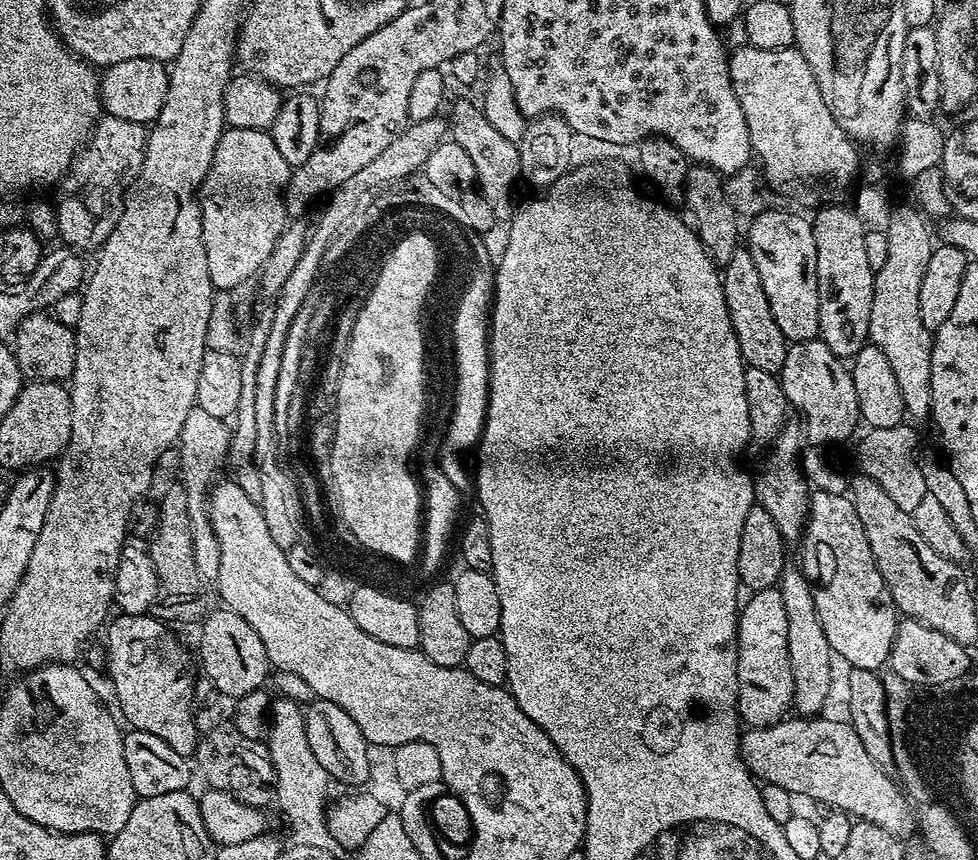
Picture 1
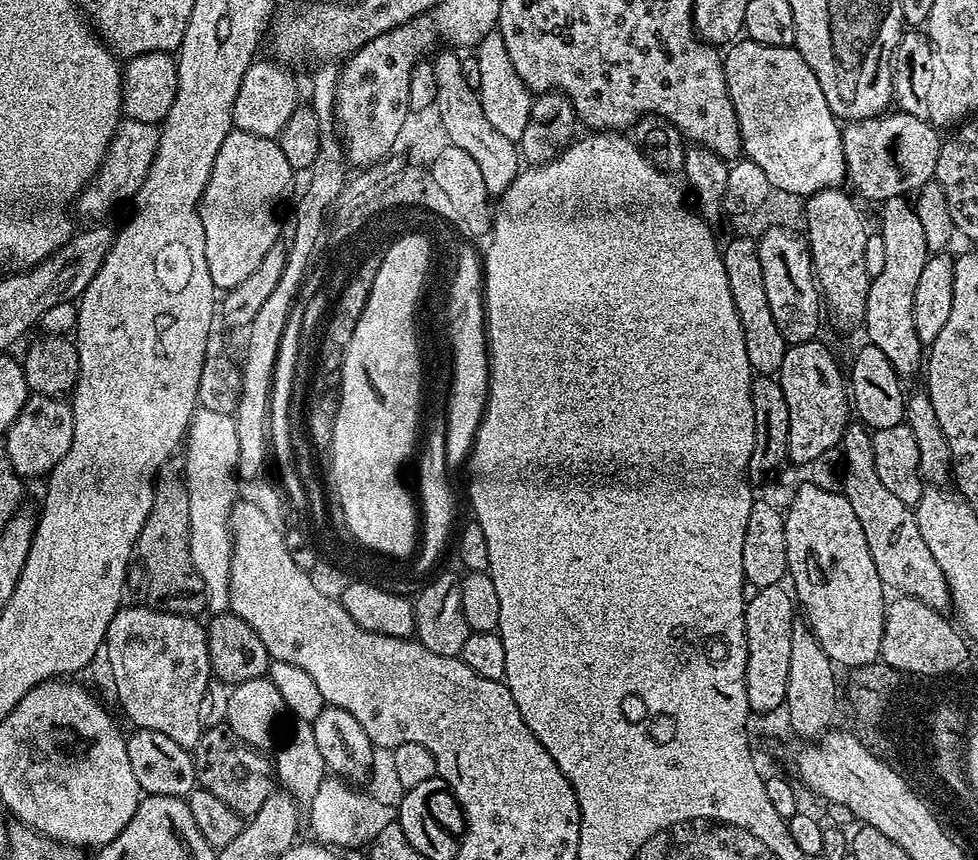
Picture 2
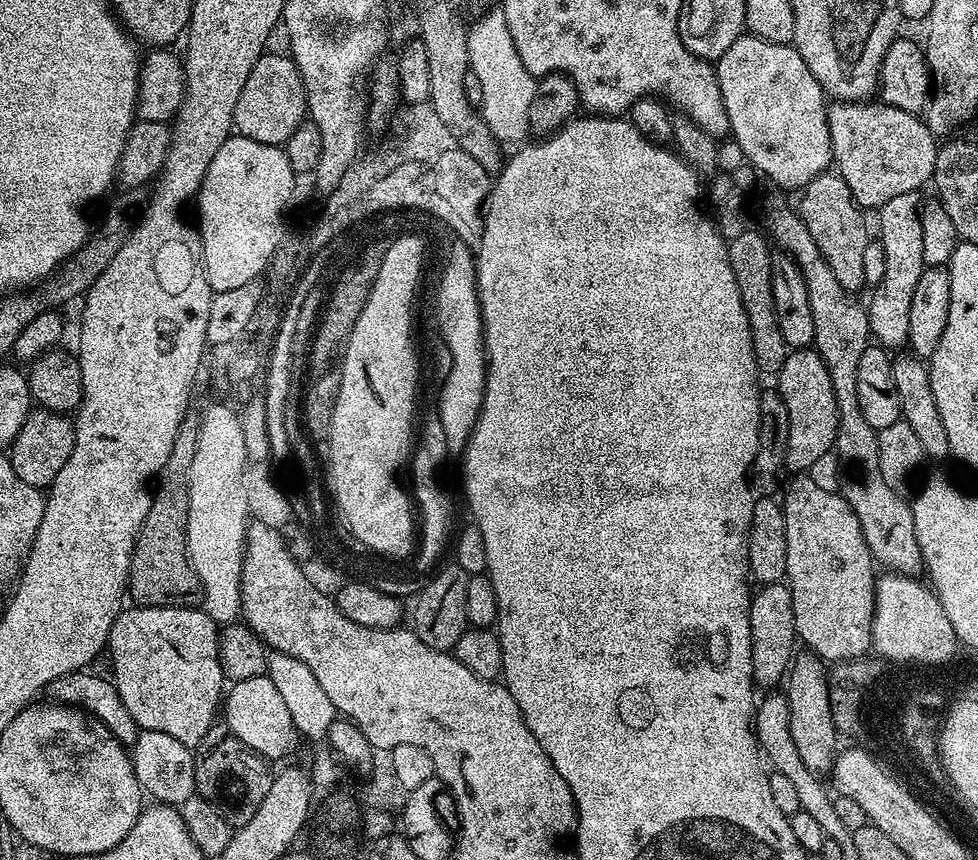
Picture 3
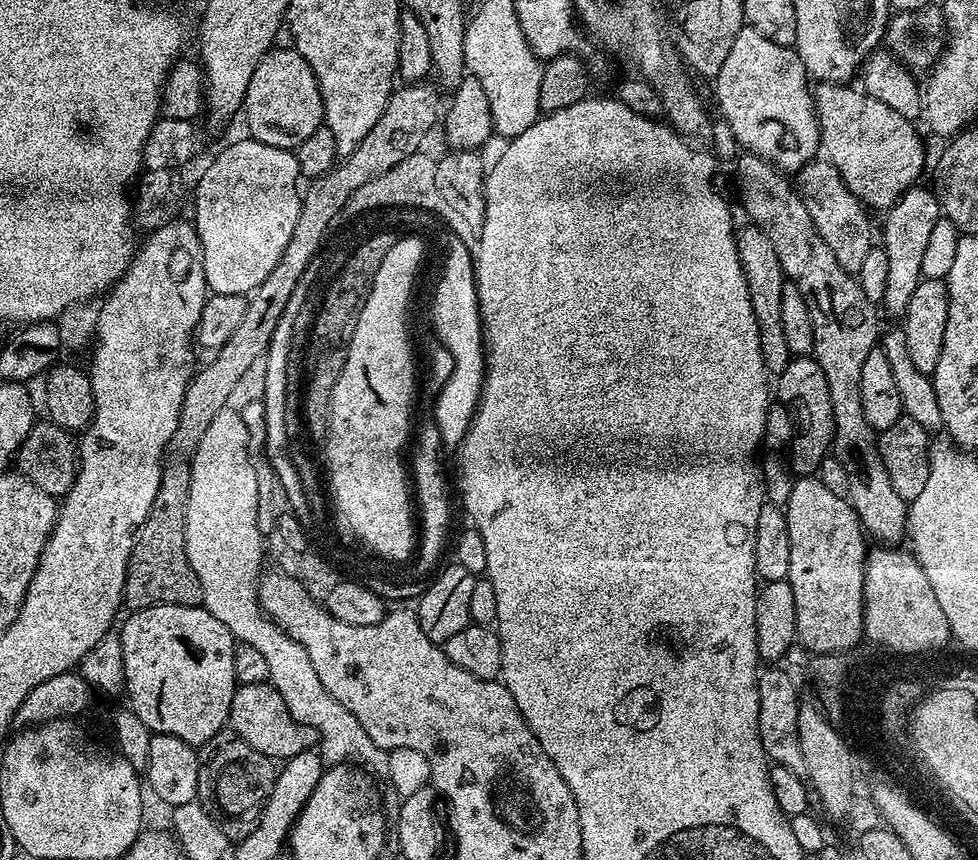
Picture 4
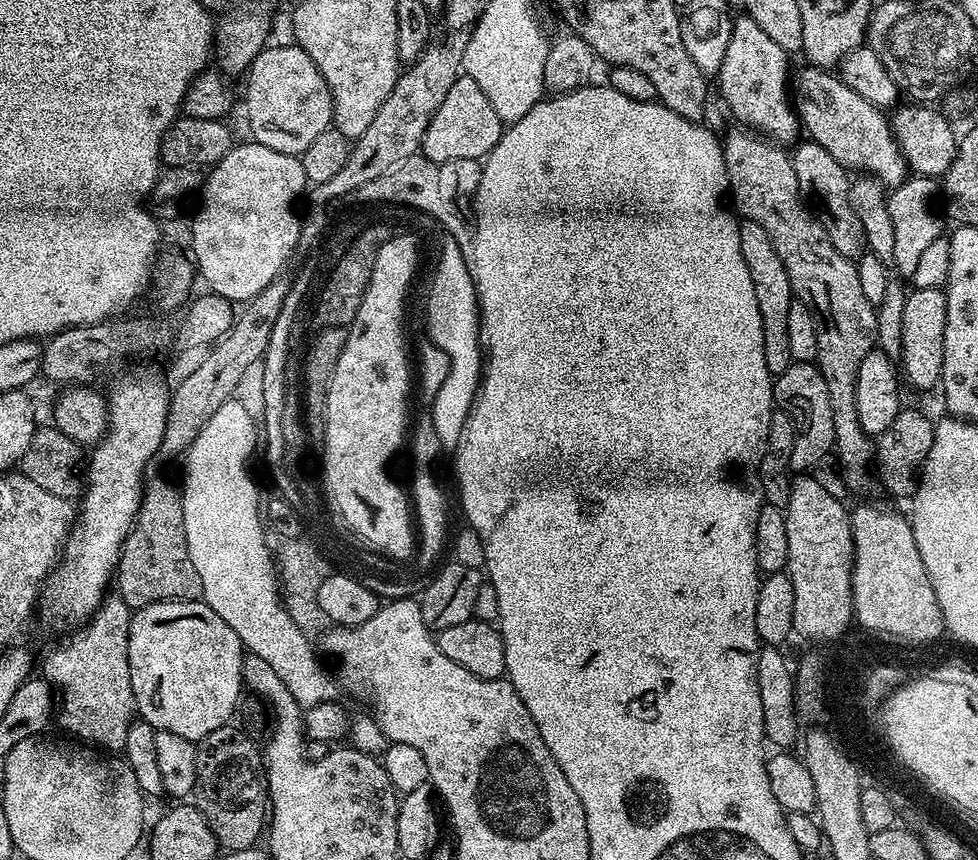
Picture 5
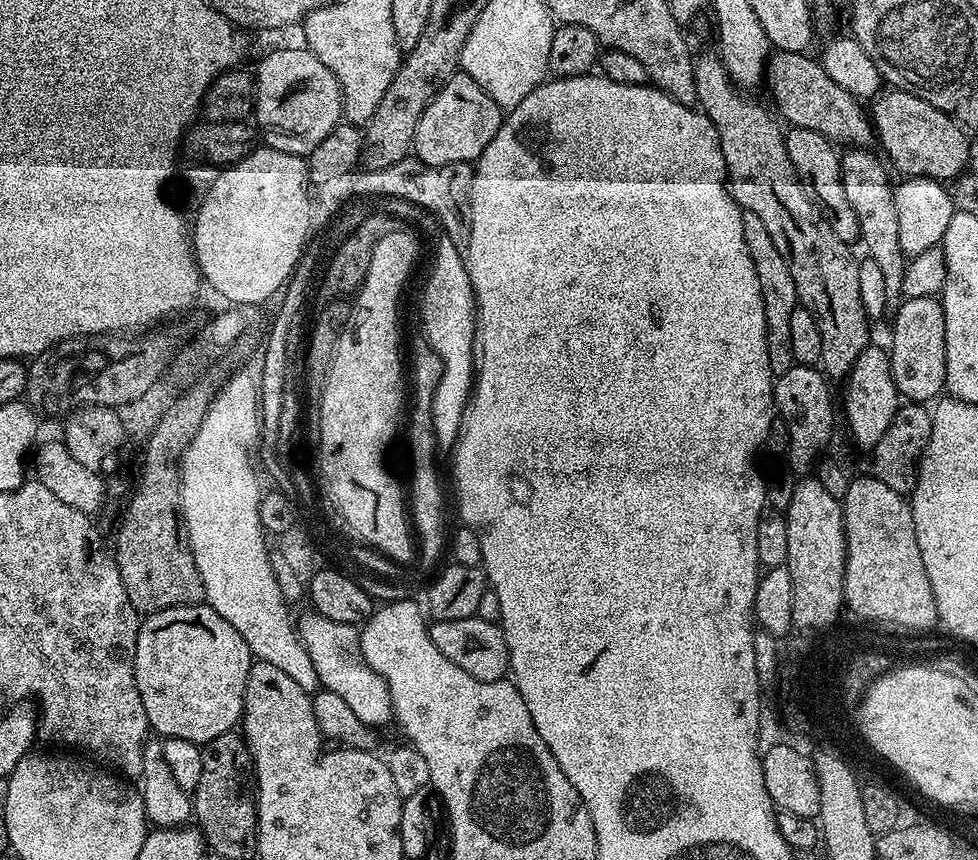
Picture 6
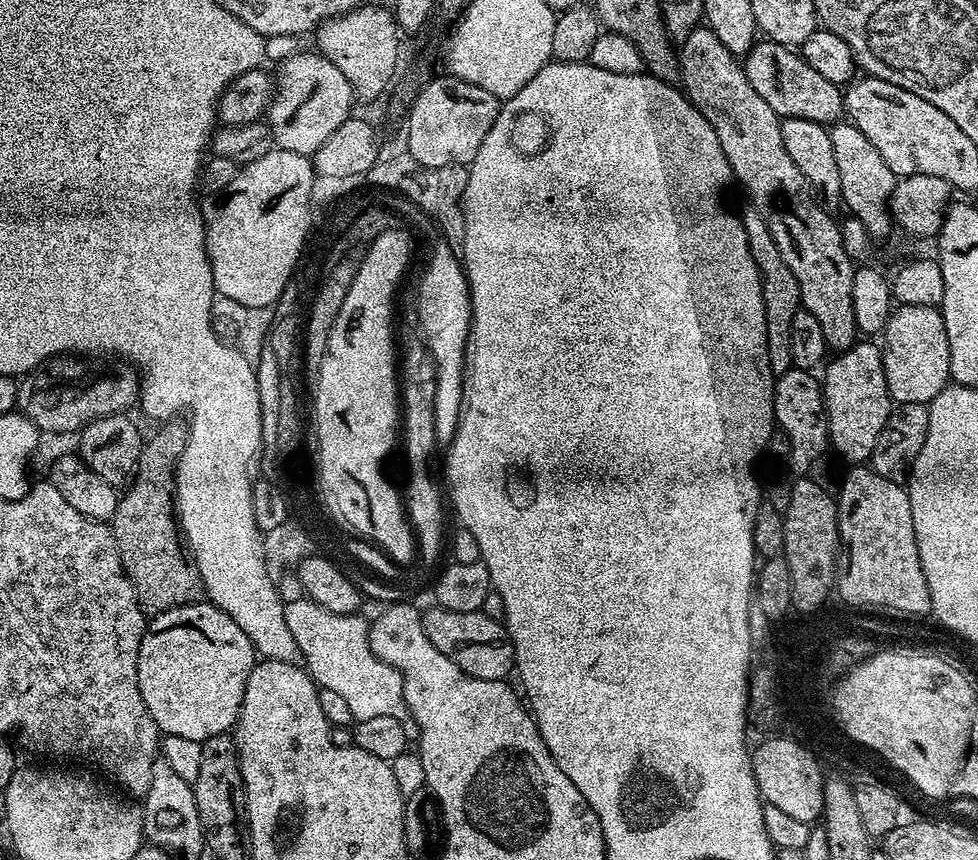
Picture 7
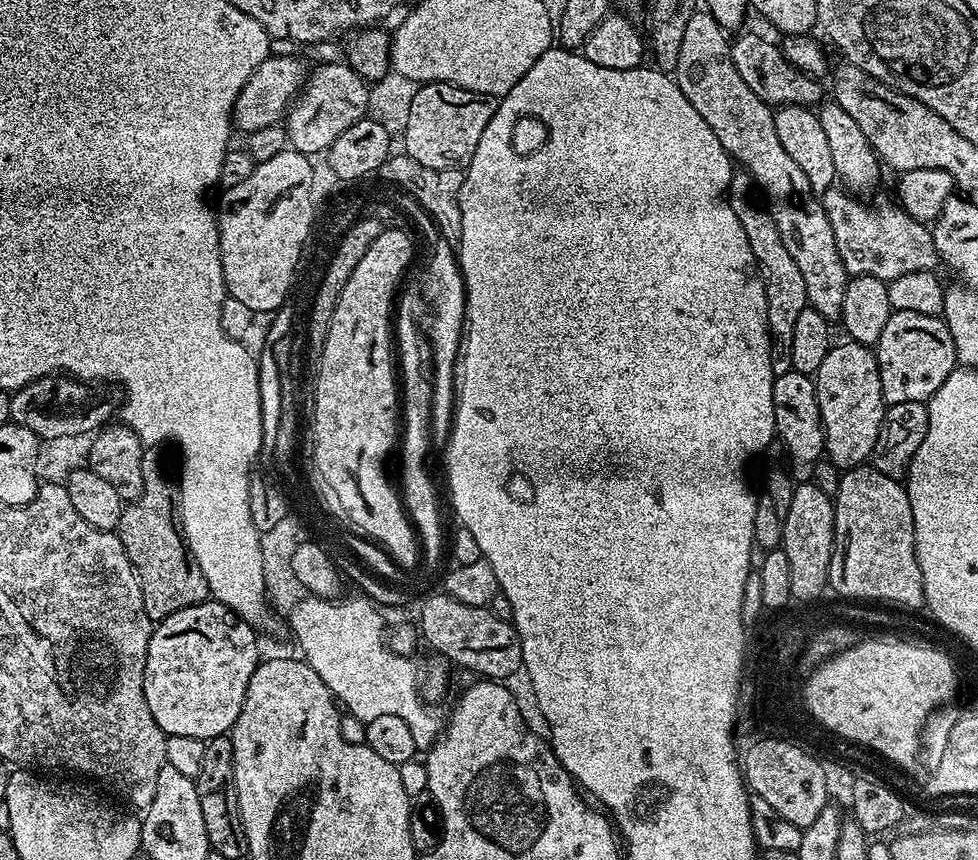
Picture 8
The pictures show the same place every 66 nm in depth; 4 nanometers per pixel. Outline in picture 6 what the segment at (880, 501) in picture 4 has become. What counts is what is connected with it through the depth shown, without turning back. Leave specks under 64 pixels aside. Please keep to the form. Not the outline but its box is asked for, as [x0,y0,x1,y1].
[692,55,870,381]

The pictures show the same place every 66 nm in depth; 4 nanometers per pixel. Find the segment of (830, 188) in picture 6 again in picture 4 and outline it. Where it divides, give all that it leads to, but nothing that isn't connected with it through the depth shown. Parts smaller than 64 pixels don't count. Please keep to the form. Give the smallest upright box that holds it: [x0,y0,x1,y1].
[798,158,874,274]

